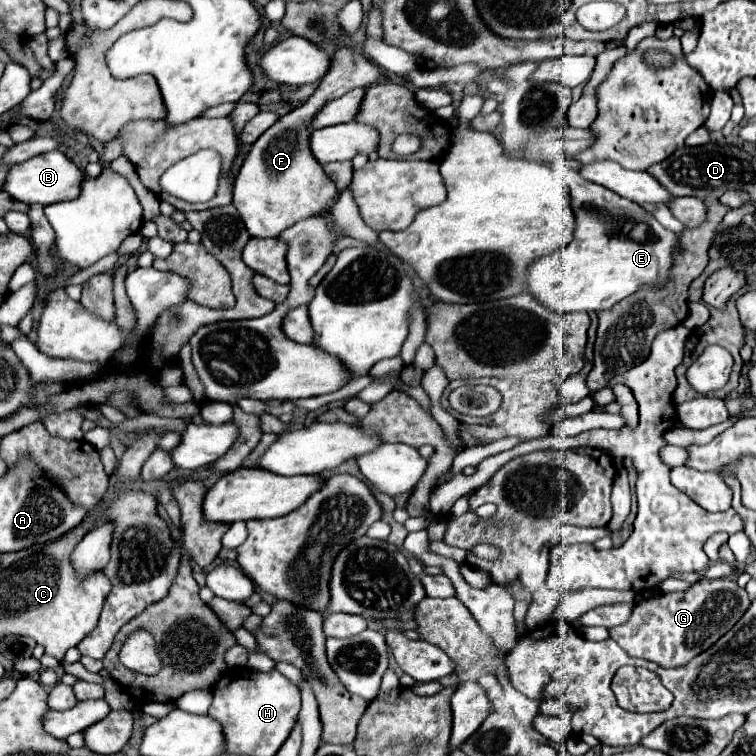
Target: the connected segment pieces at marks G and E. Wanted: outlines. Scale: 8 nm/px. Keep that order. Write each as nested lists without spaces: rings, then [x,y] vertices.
[[[700,578],[686,592],[666,592],[658,598],[642,600],[626,624],[610,630],[610,638],[630,656],[652,660],[662,668],[680,668],[720,640],[742,618],[748,606],[746,590],[738,588],[734,580]]]
[[[576,168],[568,170],[568,186],[572,190],[572,208],[576,214],[576,234],[570,246],[552,252],[544,258],[538,258],[528,266],[526,282],[528,290],[548,308],[556,312],[598,312],[610,310],[620,300],[632,296],[642,286],[662,288],[670,280],[670,268],[674,264],[674,256],[680,252],[678,236],[666,230],[650,212],[646,212],[640,204],[618,196],[616,192],[590,182],[580,176]]]

